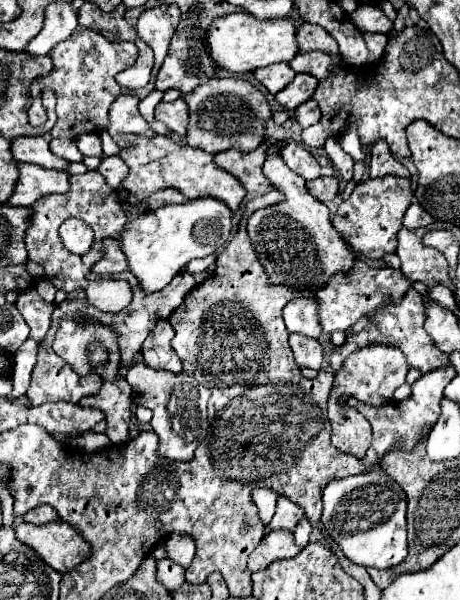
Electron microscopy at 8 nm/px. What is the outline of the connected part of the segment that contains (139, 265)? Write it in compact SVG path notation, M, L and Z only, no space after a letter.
M197 198L185 204L161 206L153 212L139 214L127 222L121 234L121 248L125 250L129 270L139 278L147 294L161 290L181 268L193 258L205 258L229 240L231 210L217 198Z

